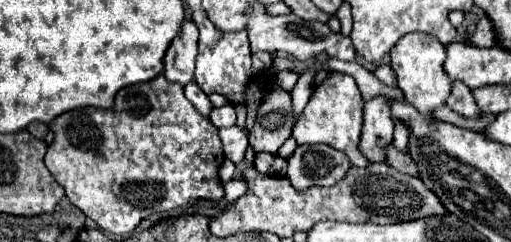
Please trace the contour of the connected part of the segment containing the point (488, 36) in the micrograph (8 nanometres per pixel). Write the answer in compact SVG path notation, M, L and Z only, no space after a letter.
M483 16L483 18L477 22L477 28L475 28L475 32L467 38L467 44L477 46L477 48L491 48L491 46L495 44L493 28L491 28L489 18Z

